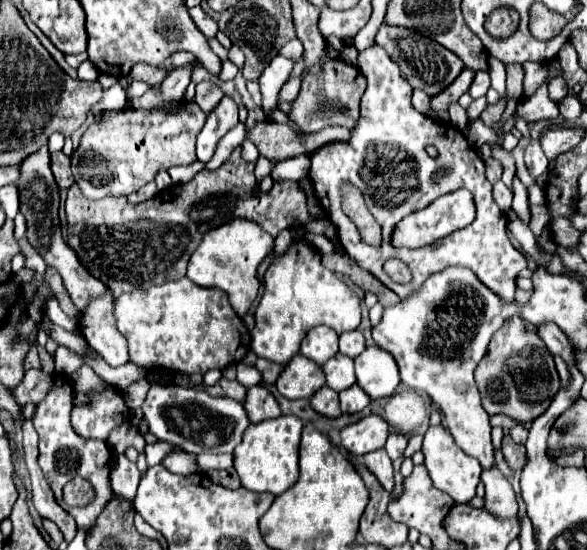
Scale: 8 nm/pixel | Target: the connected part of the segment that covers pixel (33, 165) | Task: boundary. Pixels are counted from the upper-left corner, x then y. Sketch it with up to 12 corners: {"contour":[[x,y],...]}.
{"contour":[[41,148],[17,186],[27,240],[79,310],[107,286],[61,238],[59,188]]}

